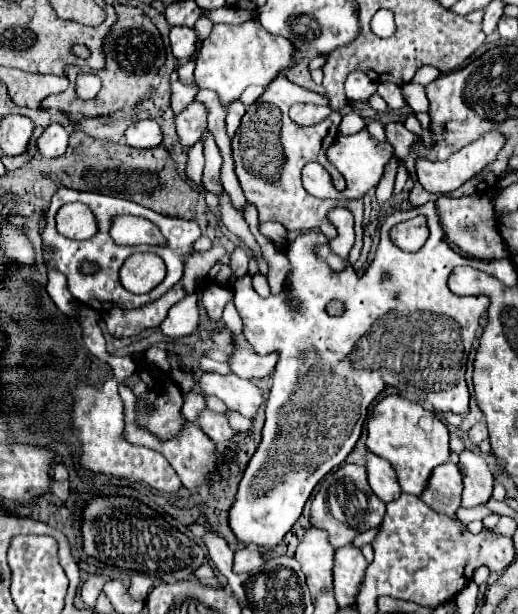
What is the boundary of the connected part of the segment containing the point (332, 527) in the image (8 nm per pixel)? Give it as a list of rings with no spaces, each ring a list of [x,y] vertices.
[[[342,464],[334,472],[330,472],[322,482],[320,490],[312,500],[310,524],[328,532],[328,542],[334,548],[350,544],[358,534],[374,528],[382,522],[386,514],[386,504],[376,498],[366,480],[366,470],[358,464]]]

